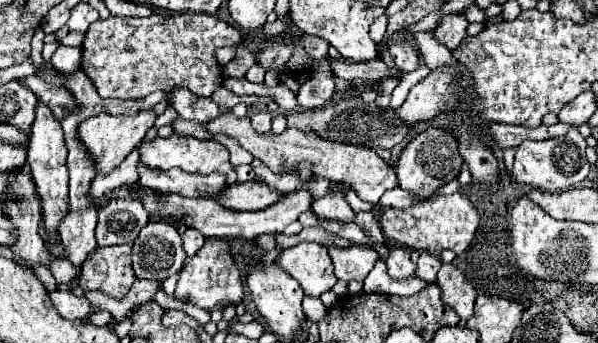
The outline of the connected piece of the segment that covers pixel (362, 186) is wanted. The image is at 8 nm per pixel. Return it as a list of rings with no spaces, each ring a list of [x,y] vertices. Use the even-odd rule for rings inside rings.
[[[222,113],[218,119],[206,123],[210,133],[224,133],[232,139],[236,139],[252,157],[258,157],[266,167],[270,167],[274,173],[296,173],[298,165],[302,161],[308,161],[312,165],[314,175],[328,177],[332,181],[344,183],[350,189],[358,193],[362,201],[378,203],[378,199],[384,195],[384,191],[398,185],[394,169],[382,161],[374,149],[360,147],[360,145],[348,145],[348,143],[336,143],[322,137],[316,137],[316,133],[304,133],[300,129],[286,129],[284,133],[258,133],[252,129],[250,117],[236,117],[234,113]]]

